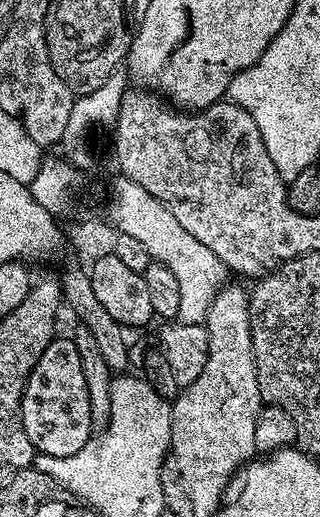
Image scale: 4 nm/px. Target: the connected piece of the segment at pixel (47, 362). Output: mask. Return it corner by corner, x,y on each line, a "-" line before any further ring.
53,338
50,346
42,350
42,358
38,358
28,376
20,417
26,438
30,438
33,449
39,455
70,458
78,454
78,450
89,447
94,429
90,416
90,395
86,390
86,377
82,374
82,358
78,358
78,350
71,339
60,339

